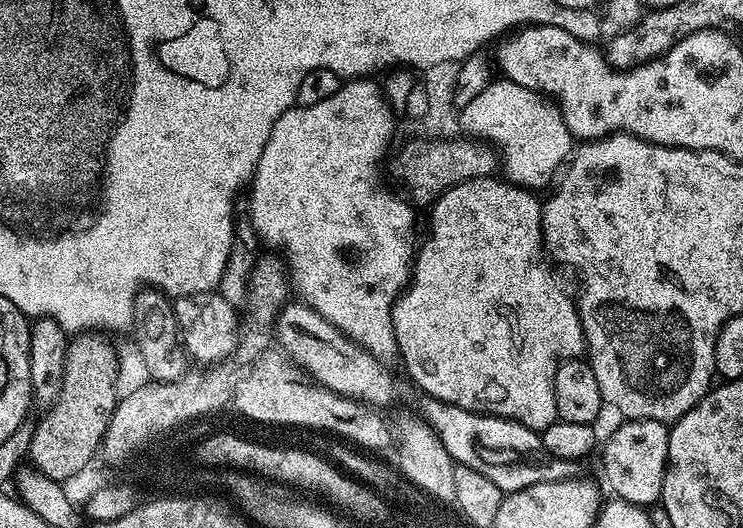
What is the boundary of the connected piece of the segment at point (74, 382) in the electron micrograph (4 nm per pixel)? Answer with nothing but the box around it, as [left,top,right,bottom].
[28,330,120,482]

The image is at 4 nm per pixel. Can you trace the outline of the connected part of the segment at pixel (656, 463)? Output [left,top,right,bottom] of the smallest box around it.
[602,419,669,506]

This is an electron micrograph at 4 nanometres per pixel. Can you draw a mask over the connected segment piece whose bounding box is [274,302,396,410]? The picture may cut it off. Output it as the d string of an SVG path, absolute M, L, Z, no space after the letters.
M299 302L285 304L276 316L274 340L279 351L308 373L321 388L380 410L384 410L396 396L396 382L383 369L381 361L365 352L350 337L342 335L310 306Z

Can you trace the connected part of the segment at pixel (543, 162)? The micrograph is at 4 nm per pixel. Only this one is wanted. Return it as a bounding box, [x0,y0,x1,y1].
[459,78,574,190]

